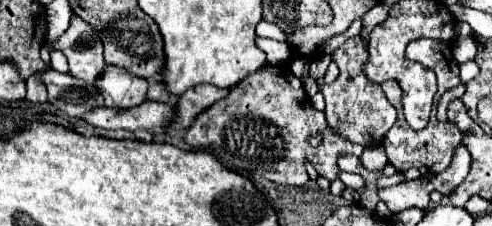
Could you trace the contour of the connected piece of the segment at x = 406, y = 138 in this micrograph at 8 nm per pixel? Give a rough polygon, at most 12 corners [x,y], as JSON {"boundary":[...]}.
{"boundary":[[382,82],[398,110],[382,146],[398,172],[438,174],[462,144],[456,124],[432,114],[424,130],[402,116],[402,90]]}

